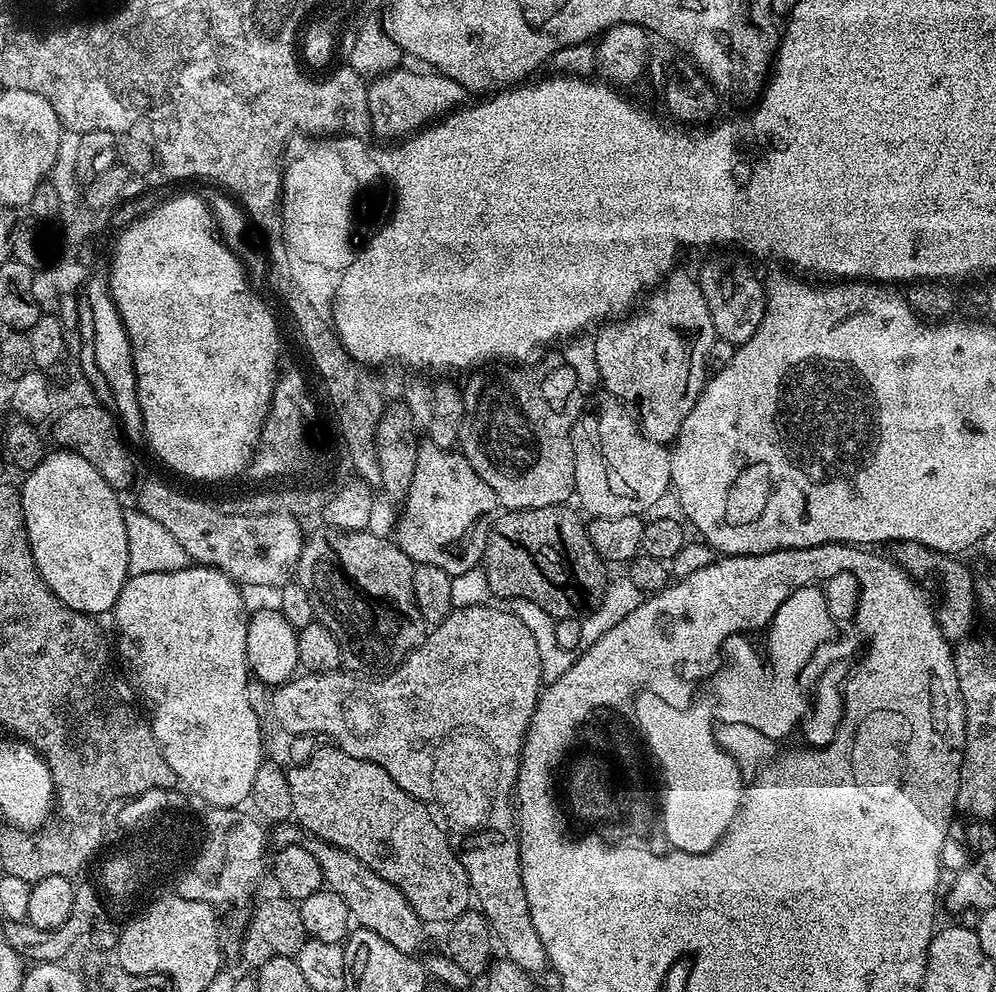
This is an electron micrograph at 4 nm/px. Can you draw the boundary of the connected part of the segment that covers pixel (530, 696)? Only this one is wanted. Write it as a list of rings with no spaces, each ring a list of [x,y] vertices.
[[[491,603],[470,606],[469,608],[456,608],[444,619],[441,624],[435,625],[425,635],[424,640],[414,651],[407,656],[397,668],[376,678],[361,678],[347,670],[334,672],[304,672],[279,685],[272,696],[272,716],[292,736],[301,736],[307,732],[321,738],[329,736],[331,743],[346,754],[354,758],[362,758],[382,766],[402,790],[406,790],[415,800],[422,800],[429,805],[439,808],[448,808],[444,800],[448,800],[448,780],[452,780],[452,768],[480,768],[480,740],[512,740],[512,748],[516,748],[516,740],[524,740],[532,715],[536,710],[536,703],[542,691],[542,673],[540,671],[540,655],[538,642],[534,642],[534,634],[522,626],[522,622],[507,607],[492,608]]]

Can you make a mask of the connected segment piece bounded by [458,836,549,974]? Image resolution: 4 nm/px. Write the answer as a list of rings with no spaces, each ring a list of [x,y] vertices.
[[[463,837],[458,844],[458,855],[468,875],[472,894],[479,911],[488,919],[495,939],[504,947],[503,955],[516,963],[523,972],[539,974],[549,967],[548,955],[534,930],[526,902],[526,890],[520,873],[520,844],[504,844],[504,840],[472,840]]]

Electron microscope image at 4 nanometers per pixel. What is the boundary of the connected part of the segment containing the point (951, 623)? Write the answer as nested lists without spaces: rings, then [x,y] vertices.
[[[909,540],[899,541],[895,548],[894,563],[903,572],[907,572],[913,580],[927,586],[933,593],[936,591],[940,595],[938,619],[942,634],[949,638],[967,637],[971,633],[968,631],[971,630],[972,623],[976,620],[976,612],[978,613],[978,597],[976,595],[977,581],[975,579],[972,580],[971,570],[960,561],[963,559],[947,552],[939,552],[933,548],[928,548],[925,544],[910,542]]]

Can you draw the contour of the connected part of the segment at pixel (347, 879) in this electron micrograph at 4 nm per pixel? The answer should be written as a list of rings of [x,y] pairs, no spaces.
[[[315,838],[309,839],[306,846],[310,854],[318,858],[318,866],[322,866],[325,885],[331,891],[337,892],[346,902],[346,906],[352,911],[353,921],[359,927],[374,930],[374,934],[378,934],[378,938],[386,938],[386,942],[390,942],[394,950],[402,950],[409,954],[417,951],[415,948],[424,936],[425,925],[420,915],[410,906],[410,902],[406,902],[398,886],[386,882],[386,878],[374,874],[374,870],[370,870],[358,858],[354,858],[354,854],[338,846]]]

